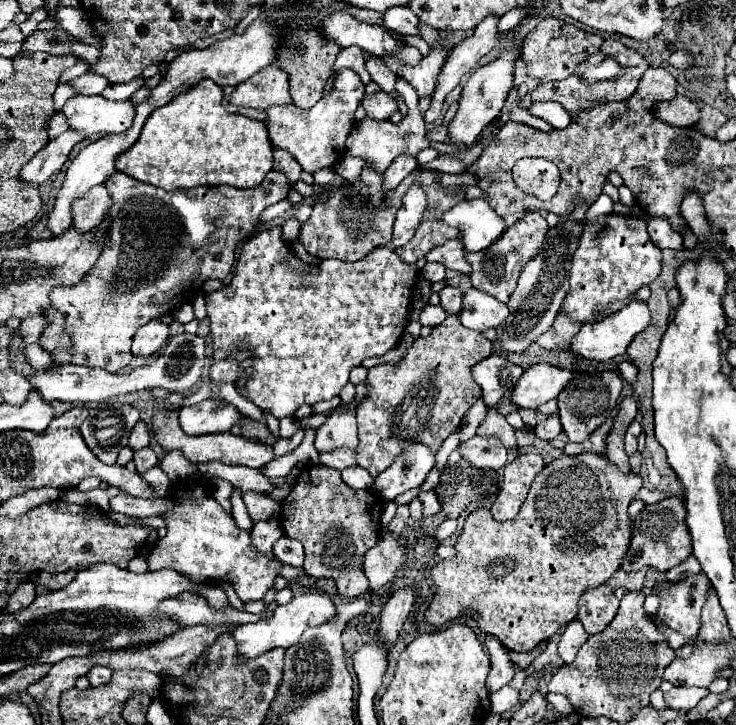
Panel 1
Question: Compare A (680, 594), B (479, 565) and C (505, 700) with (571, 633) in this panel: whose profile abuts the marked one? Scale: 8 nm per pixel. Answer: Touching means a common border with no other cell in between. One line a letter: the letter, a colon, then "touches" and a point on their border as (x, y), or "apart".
A: apart
B: touches (567, 624)
C: apart

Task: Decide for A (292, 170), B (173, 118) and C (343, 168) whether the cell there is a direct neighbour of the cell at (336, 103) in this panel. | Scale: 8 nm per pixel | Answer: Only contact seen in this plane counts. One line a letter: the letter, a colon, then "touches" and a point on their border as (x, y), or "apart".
A: touches (290, 155)
B: touches (268, 133)
C: touches (339, 160)

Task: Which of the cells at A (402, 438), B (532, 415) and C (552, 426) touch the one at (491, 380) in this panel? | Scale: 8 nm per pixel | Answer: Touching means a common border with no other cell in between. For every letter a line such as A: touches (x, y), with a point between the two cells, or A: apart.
A: touches (473, 377)
B: apart
C: apart

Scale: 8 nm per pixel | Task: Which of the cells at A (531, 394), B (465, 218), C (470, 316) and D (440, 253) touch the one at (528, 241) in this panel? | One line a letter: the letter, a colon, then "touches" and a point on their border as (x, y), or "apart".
A: apart
B: touches (486, 248)
C: touches (490, 295)
D: touches (469, 263)

